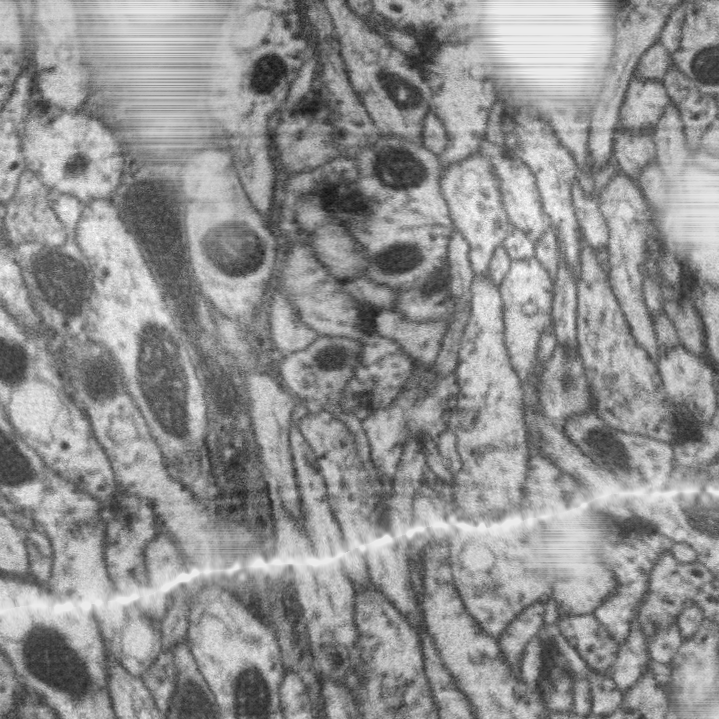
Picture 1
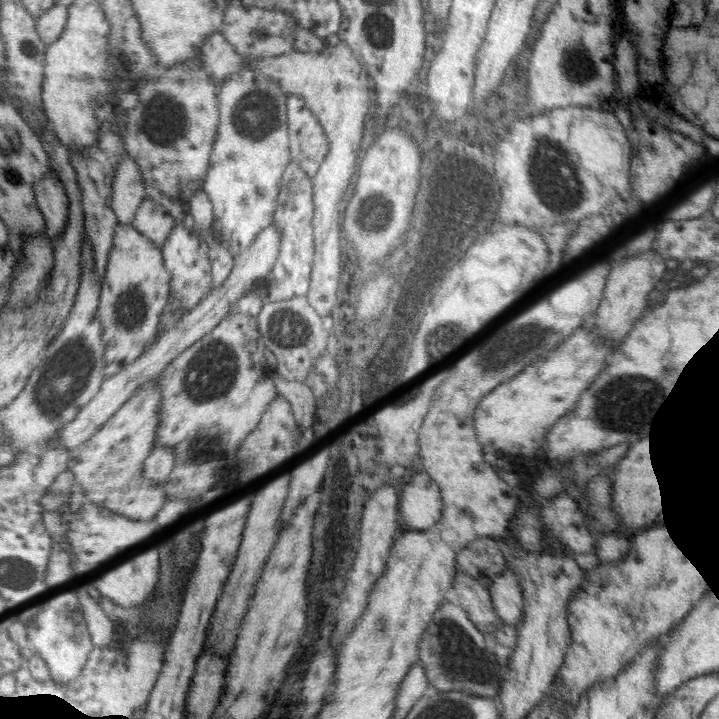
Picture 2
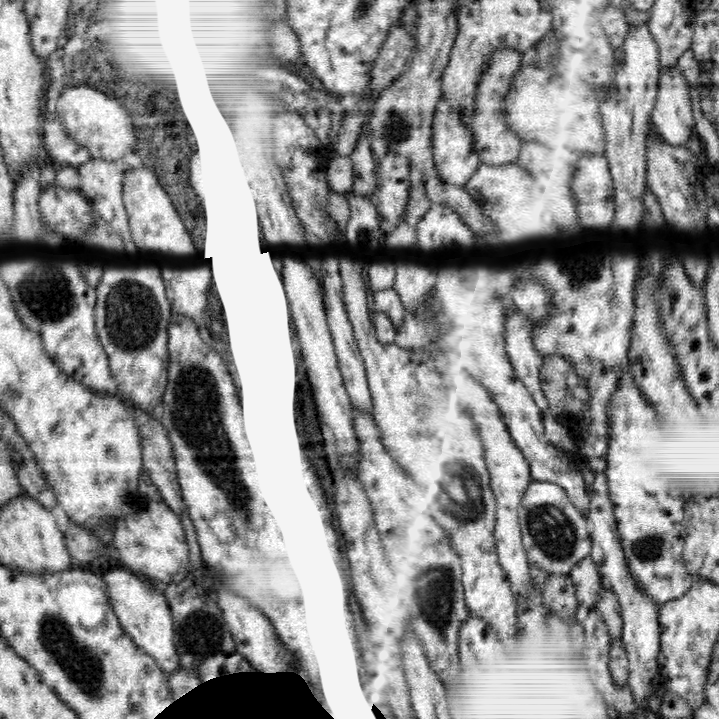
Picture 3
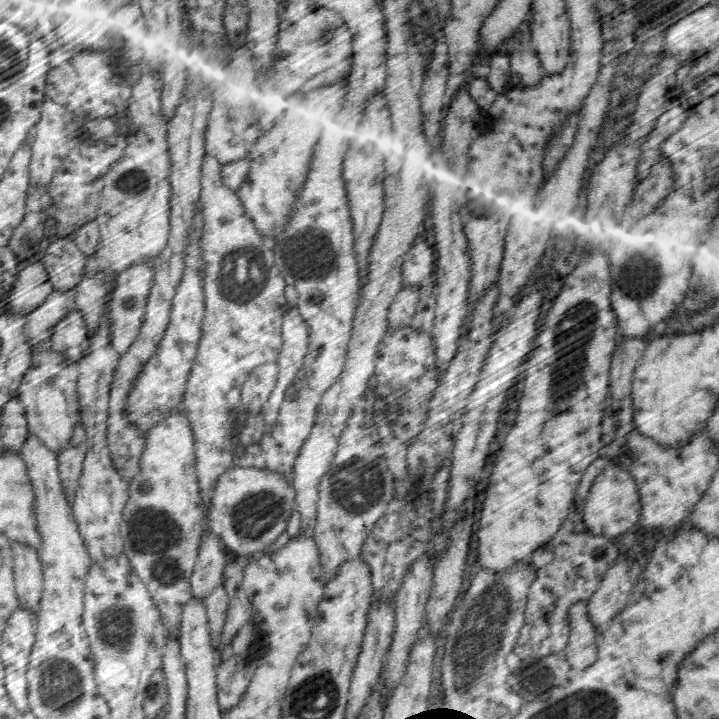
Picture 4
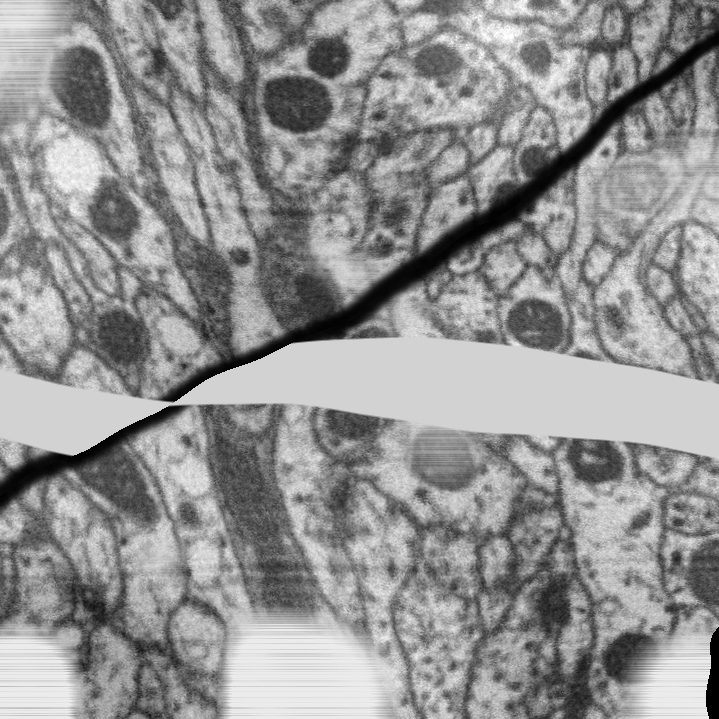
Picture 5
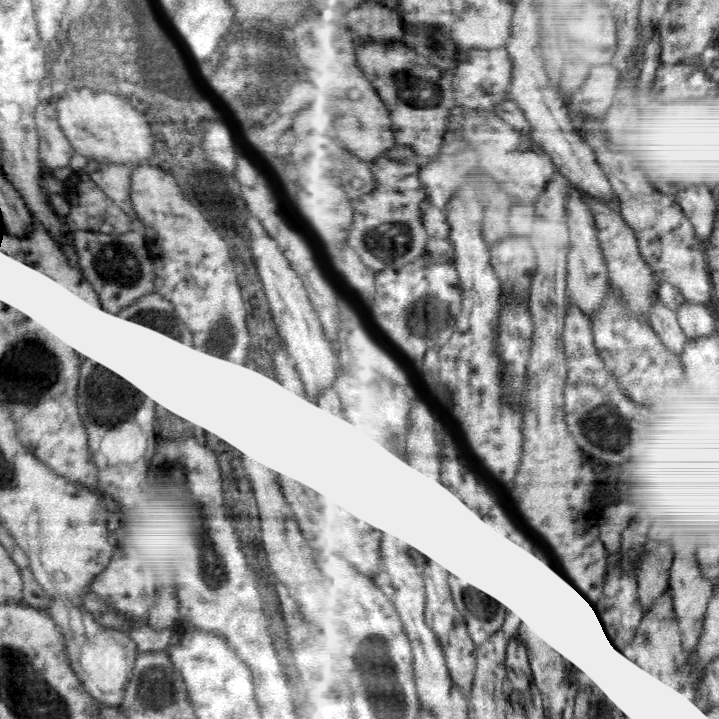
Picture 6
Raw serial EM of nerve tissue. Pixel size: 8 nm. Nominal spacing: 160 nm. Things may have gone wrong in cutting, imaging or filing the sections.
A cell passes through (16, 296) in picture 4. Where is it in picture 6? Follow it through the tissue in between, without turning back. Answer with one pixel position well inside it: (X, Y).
(696, 321)

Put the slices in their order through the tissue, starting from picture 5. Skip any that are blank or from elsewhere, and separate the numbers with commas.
5, 2, 1, 6, 3, 4

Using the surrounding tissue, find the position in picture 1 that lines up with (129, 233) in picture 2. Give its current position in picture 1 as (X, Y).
(539, 270)

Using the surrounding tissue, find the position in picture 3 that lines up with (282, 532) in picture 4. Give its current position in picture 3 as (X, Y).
(531, 541)

